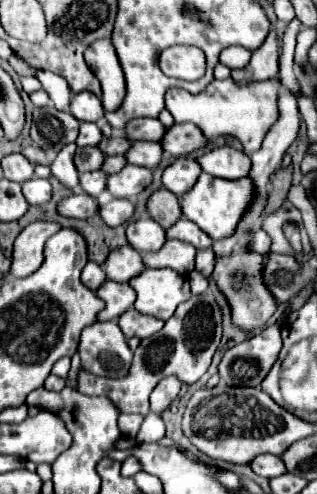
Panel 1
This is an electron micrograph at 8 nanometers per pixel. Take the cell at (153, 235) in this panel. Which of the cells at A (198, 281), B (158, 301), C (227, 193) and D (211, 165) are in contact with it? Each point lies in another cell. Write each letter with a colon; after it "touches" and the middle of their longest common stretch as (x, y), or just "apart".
A: apart
B: apart
C: apart
D: apart

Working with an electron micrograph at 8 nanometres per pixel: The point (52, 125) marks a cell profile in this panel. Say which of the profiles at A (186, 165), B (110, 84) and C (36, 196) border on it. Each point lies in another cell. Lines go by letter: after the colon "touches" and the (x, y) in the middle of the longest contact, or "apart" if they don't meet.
A: apart
B: apart
C: apart

